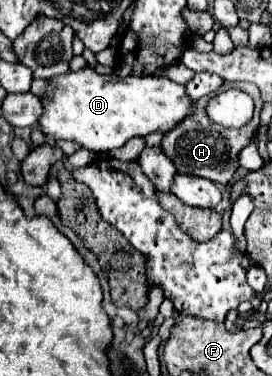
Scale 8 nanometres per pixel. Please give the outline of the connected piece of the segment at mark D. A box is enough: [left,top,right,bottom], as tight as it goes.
[39,67,195,153]

